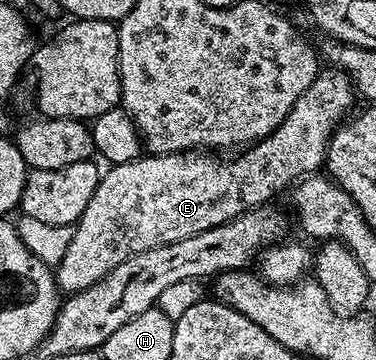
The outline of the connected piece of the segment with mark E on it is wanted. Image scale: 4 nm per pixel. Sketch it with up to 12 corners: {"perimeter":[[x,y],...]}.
{"perimeter":[[318,70],[230,163],[112,164],[56,264],[87,289],[132,255],[215,229],[320,172],[354,110]]}

